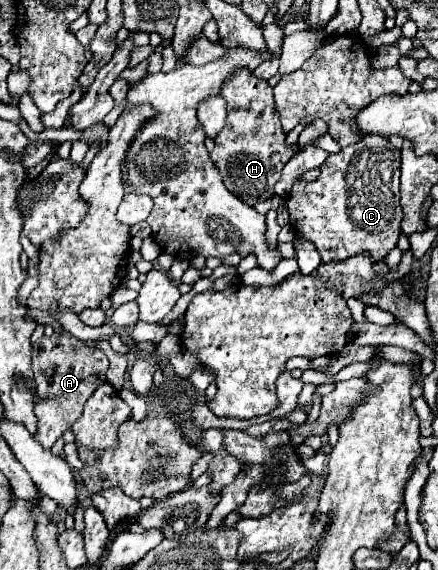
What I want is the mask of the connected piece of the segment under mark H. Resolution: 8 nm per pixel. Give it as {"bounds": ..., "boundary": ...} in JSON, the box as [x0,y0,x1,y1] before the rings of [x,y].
{"bounds":[211,68,297,206],"boundary":[[[239,68],[223,82],[221,94],[227,100],[227,124],[215,138],[211,160],[221,172],[225,186],[245,204],[255,206],[275,194],[273,186],[281,176],[281,168],[293,156],[297,146],[285,144],[287,134],[283,132],[279,114],[275,112],[273,86],[267,80],[253,76],[247,68]]]}

